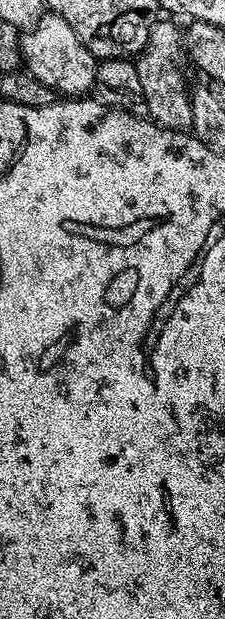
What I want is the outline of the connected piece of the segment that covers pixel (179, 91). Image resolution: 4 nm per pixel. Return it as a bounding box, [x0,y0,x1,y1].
[136,17,192,131]

